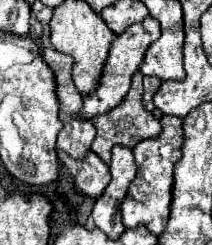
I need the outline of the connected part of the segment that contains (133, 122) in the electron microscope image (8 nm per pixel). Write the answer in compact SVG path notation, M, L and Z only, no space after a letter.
M134 73L132 77L132 87L128 91L128 95L124 97L124 101L120 105L116 105L112 111L108 113L102 113L102 115L96 115L94 117L94 127L96 127L96 139L92 143L92 151L104 161L108 163L110 159L110 151L114 145L124 145L124 147L134 147L136 143L148 139L148 137L154 137L160 133L160 121L150 113L146 111L144 103L142 103L142 93L144 93L144 87L142 87L142 73Z

